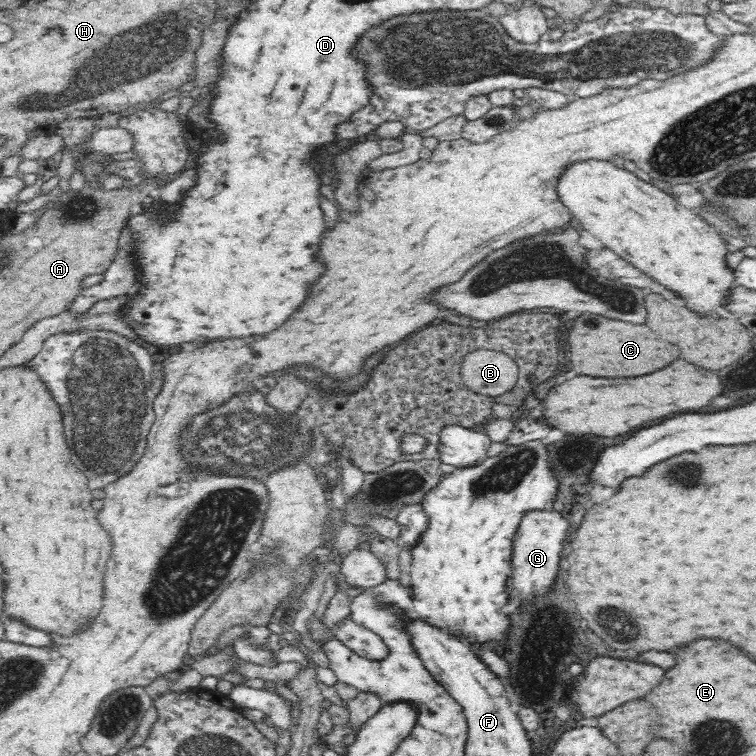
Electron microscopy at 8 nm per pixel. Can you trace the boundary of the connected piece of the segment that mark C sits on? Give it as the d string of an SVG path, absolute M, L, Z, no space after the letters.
M579 313L570 330L570 366L578 376L596 378L636 378L656 372L676 358L680 348L658 340L646 324L630 324L622 320L608 320L598 314Z

